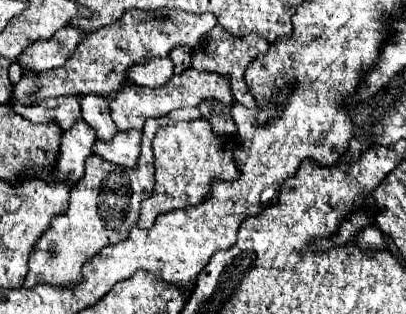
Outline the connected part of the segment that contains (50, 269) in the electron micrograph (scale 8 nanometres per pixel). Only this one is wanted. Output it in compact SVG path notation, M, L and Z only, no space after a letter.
M177 109L165 117L147 119L143 127L143 141L141 141L141 157L135 169L117 167L101 159L99 155L89 155L85 161L85 175L77 185L71 189L69 209L65 215L53 219L49 231L37 241L29 257L29 273L25 277L25 285L57 285L57 287L75 287L81 283L81 269L89 263L103 247L115 245L127 239L129 231L139 221L139 205L147 199L153 191L153 147L151 141L159 127L171 125L177 121L191 121L199 119L199 109Z

